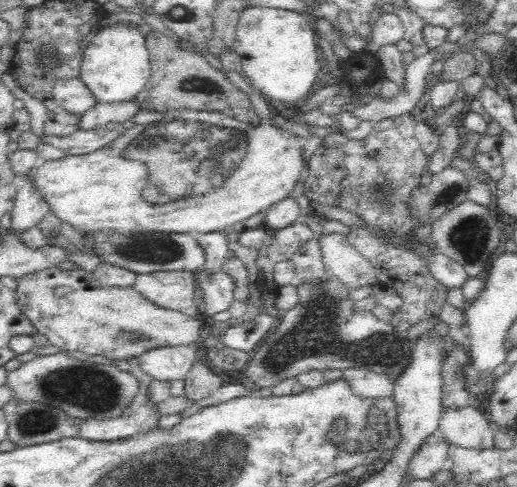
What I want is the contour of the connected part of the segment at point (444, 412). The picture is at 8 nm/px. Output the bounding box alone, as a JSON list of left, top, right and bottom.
[438,405,494,447]

